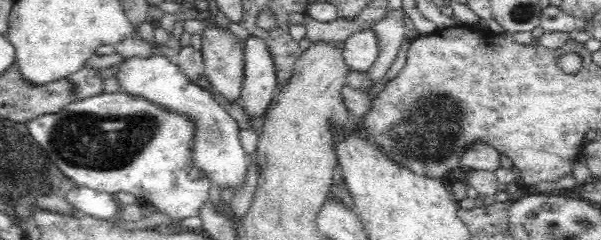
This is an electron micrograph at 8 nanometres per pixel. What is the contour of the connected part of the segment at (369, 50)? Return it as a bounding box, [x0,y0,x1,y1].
[341,29,377,72]

